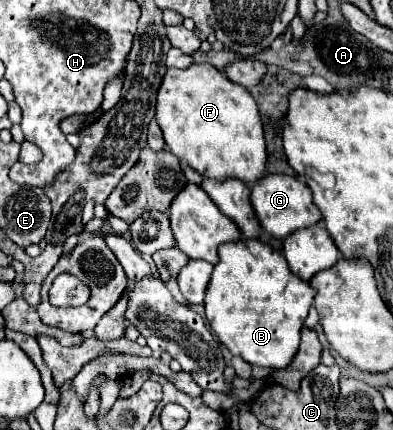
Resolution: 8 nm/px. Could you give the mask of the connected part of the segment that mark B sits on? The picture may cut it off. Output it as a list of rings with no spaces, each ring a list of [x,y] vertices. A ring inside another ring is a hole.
[[[241,239],[219,247],[219,263],[215,265],[211,283],[205,293],[205,315],[219,343],[223,343],[233,355],[239,355],[249,365],[283,369],[293,361],[299,349],[301,327],[305,323],[313,297],[315,289],[309,283],[303,283],[303,279],[299,279],[297,275],[291,275],[291,271],[287,271],[287,261],[279,251],[259,239]]]

